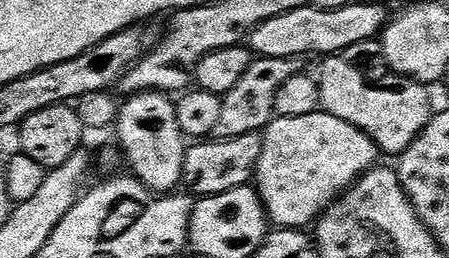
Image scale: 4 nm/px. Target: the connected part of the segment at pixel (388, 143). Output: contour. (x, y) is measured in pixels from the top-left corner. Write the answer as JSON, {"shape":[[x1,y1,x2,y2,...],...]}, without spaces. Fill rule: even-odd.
{"shape":[[377,41,351,45,346,51,341,51,338,55,330,55,324,60,319,74,321,84,321,105,330,115,339,117,355,129,367,133,371,141,377,146,378,152,385,151,393,157,400,157,410,145,419,137,419,133,425,131,425,126,429,124,431,110,429,111,429,95,426,84,416,83,413,79,403,77,395,73,385,64,381,55,381,44]]}

